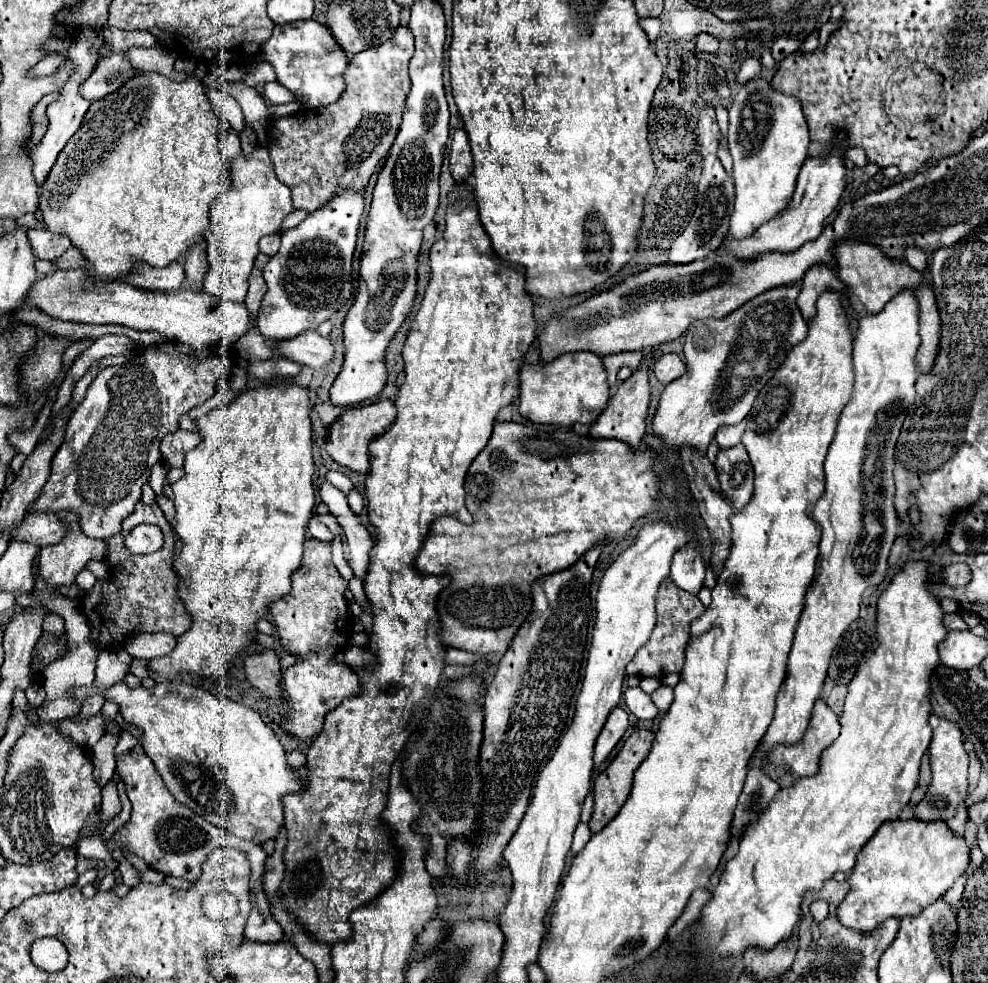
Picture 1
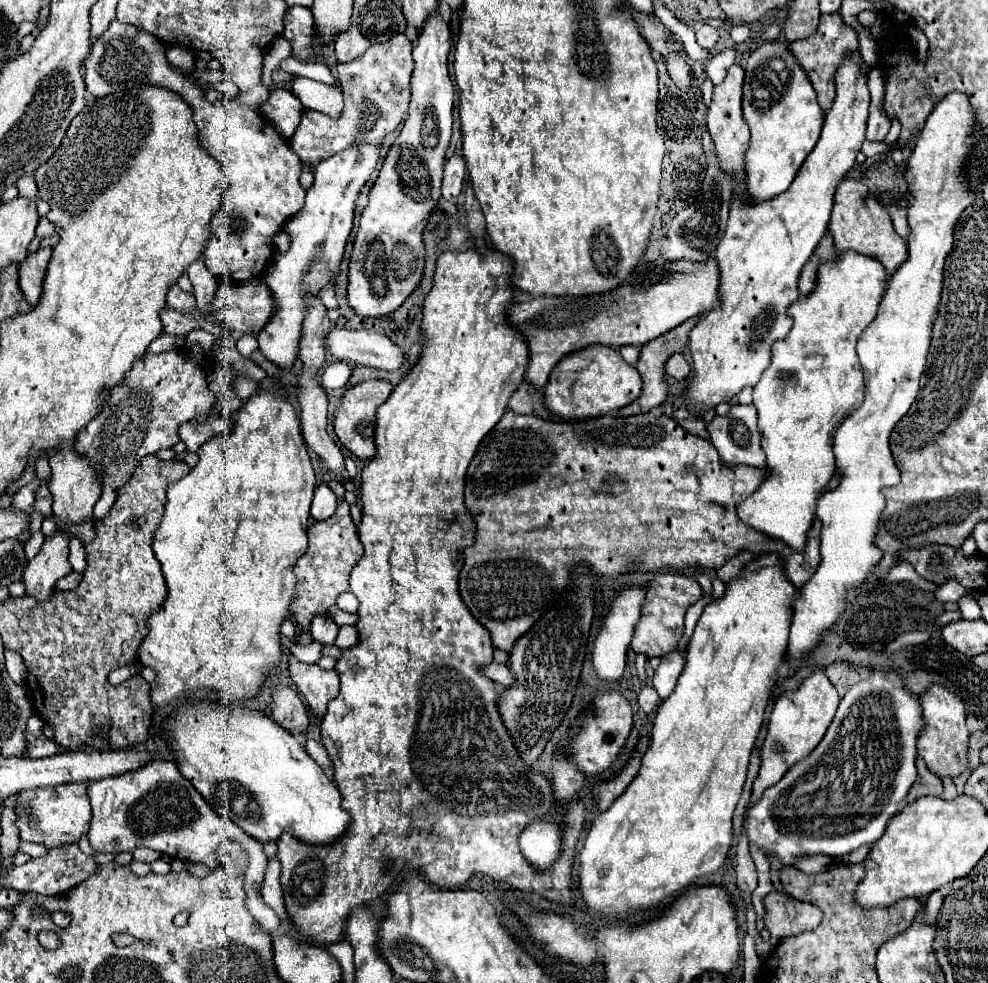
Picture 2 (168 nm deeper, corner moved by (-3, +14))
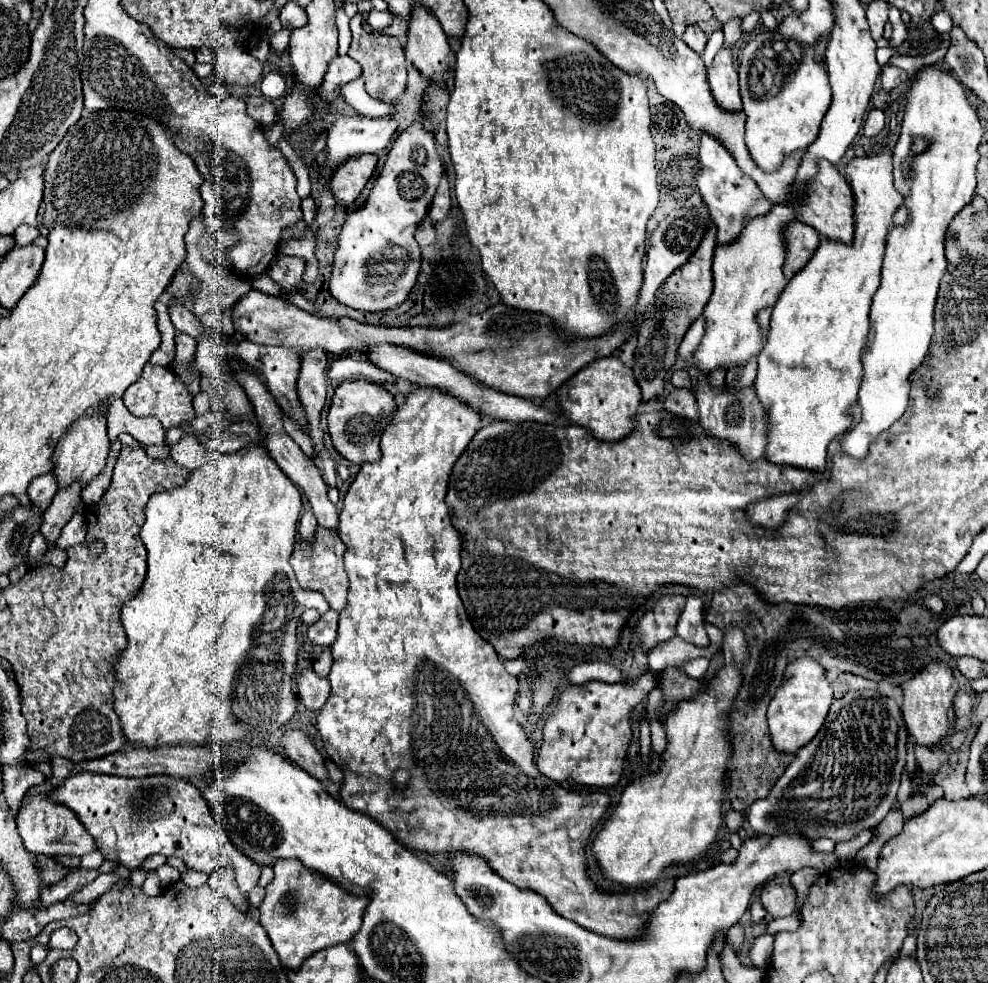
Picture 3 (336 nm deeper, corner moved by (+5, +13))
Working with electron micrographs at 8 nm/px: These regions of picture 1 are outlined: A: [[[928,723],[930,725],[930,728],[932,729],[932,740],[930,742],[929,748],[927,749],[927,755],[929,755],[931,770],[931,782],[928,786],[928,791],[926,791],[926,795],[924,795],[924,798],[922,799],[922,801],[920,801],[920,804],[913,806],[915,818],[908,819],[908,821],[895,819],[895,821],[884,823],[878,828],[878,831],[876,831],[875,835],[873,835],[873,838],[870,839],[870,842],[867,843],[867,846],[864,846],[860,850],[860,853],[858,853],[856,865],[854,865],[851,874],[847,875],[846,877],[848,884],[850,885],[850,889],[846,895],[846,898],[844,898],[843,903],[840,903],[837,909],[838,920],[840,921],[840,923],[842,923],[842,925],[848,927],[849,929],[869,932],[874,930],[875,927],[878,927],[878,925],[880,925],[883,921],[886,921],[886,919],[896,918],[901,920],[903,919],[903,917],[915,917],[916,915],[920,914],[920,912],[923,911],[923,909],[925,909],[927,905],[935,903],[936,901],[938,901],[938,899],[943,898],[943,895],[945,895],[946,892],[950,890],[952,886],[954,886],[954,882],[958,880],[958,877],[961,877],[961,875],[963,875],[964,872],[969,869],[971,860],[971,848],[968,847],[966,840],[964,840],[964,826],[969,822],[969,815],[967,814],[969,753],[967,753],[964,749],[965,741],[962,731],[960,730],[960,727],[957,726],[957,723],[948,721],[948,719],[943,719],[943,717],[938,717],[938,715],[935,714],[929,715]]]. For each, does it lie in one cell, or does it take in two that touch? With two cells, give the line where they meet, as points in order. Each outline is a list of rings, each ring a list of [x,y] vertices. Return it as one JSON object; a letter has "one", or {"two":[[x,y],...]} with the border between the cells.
{"A":{"two":[[915,818],[942,820],[955,834],[963,836]]}}

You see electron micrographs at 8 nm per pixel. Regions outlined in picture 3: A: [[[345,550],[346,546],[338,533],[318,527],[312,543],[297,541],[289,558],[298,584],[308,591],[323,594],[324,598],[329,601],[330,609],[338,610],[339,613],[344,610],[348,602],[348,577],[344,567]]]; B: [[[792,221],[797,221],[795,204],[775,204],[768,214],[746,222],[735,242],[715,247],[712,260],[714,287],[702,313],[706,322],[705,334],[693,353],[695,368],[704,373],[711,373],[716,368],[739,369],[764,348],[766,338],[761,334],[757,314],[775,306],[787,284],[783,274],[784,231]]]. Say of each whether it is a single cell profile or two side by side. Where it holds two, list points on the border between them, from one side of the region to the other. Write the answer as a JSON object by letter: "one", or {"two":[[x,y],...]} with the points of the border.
{"A":"one","B":"one"}

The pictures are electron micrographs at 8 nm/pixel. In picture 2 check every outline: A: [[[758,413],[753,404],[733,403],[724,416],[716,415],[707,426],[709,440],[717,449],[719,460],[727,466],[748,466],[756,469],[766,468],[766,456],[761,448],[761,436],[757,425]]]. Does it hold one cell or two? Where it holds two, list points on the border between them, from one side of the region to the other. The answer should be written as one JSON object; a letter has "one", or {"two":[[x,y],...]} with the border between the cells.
{"A":"one"}

